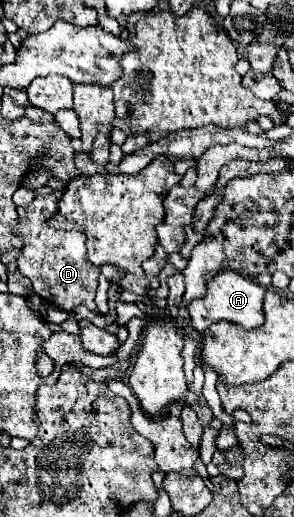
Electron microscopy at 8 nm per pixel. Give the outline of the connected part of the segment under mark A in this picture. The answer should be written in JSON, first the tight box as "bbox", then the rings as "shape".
{"bbox":[188,271,266,333],"shape":[[[220,271],[208,283],[206,295],[202,299],[194,299],[188,305],[192,327],[202,333],[204,329],[208,329],[208,325],[214,325],[218,321],[232,321],[242,325],[244,329],[256,329],[264,323],[264,311],[262,311],[264,295],[266,295],[264,287],[256,285],[252,279],[246,279],[236,271]]]}

